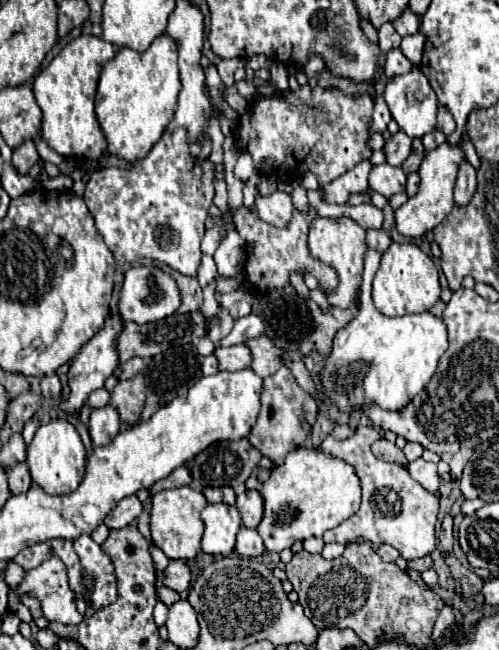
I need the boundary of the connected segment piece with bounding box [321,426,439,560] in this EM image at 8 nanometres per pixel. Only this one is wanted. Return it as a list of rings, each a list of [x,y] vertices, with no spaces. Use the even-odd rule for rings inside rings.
[[[357,428],[355,436],[337,440],[333,436],[327,436],[321,442],[321,448],[329,452],[331,456],[343,458],[345,462],[353,464],[357,468],[357,474],[361,478],[363,488],[363,502],[357,514],[353,514],[349,520],[339,524],[333,530],[327,530],[323,534],[325,544],[337,542],[337,544],[349,544],[357,538],[365,538],[377,546],[391,544],[399,550],[399,554],[405,560],[417,560],[423,556],[429,556],[437,548],[435,540],[435,522],[439,512],[439,498],[425,490],[417,480],[413,480],[407,472],[407,468],[399,464],[391,464],[385,460],[379,460],[373,456],[369,448],[369,428]]]

